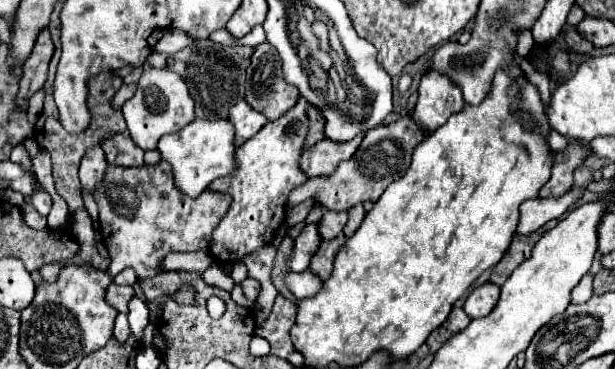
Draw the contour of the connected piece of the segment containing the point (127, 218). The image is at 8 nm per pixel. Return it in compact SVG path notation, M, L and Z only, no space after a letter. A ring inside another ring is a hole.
M168 162L140 168L110 166L104 182L94 192L94 200L100 208L100 230L112 260L108 272L116 276L130 266L138 278L158 276L170 252L210 250L212 232L232 204L230 194L212 190L204 190L198 198L190 200L190 196L184 196L176 188ZM122 196L126 196L126 200Z

